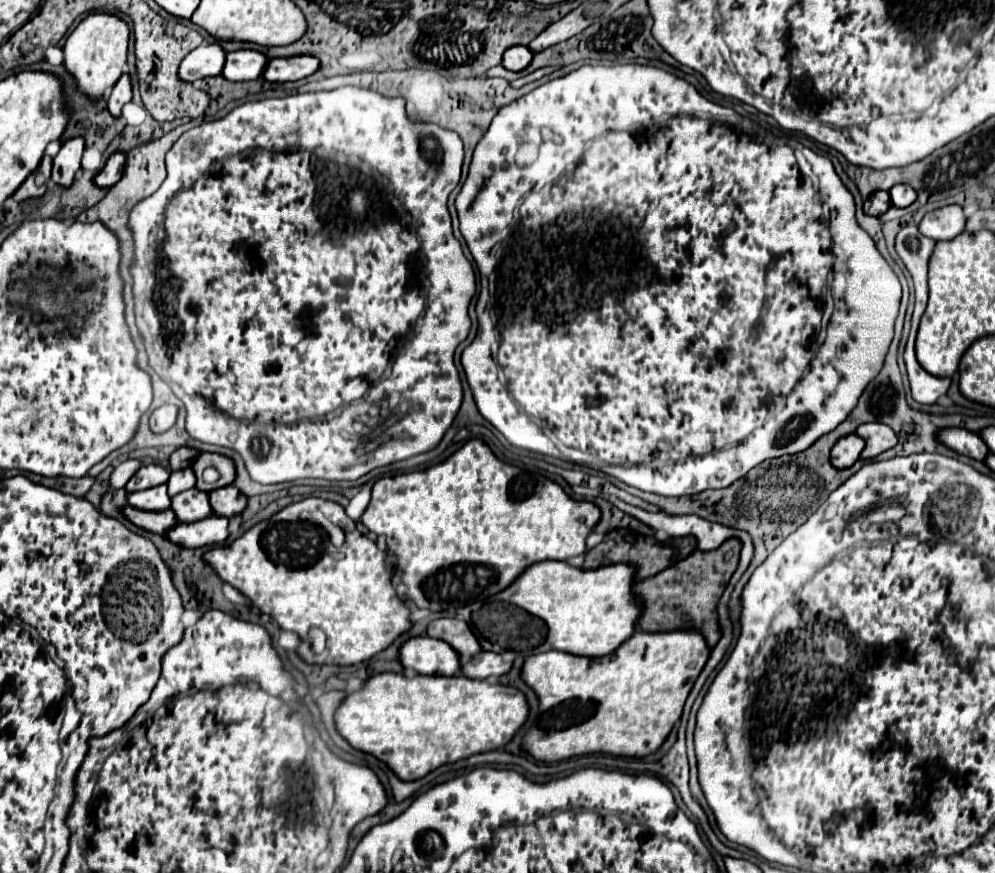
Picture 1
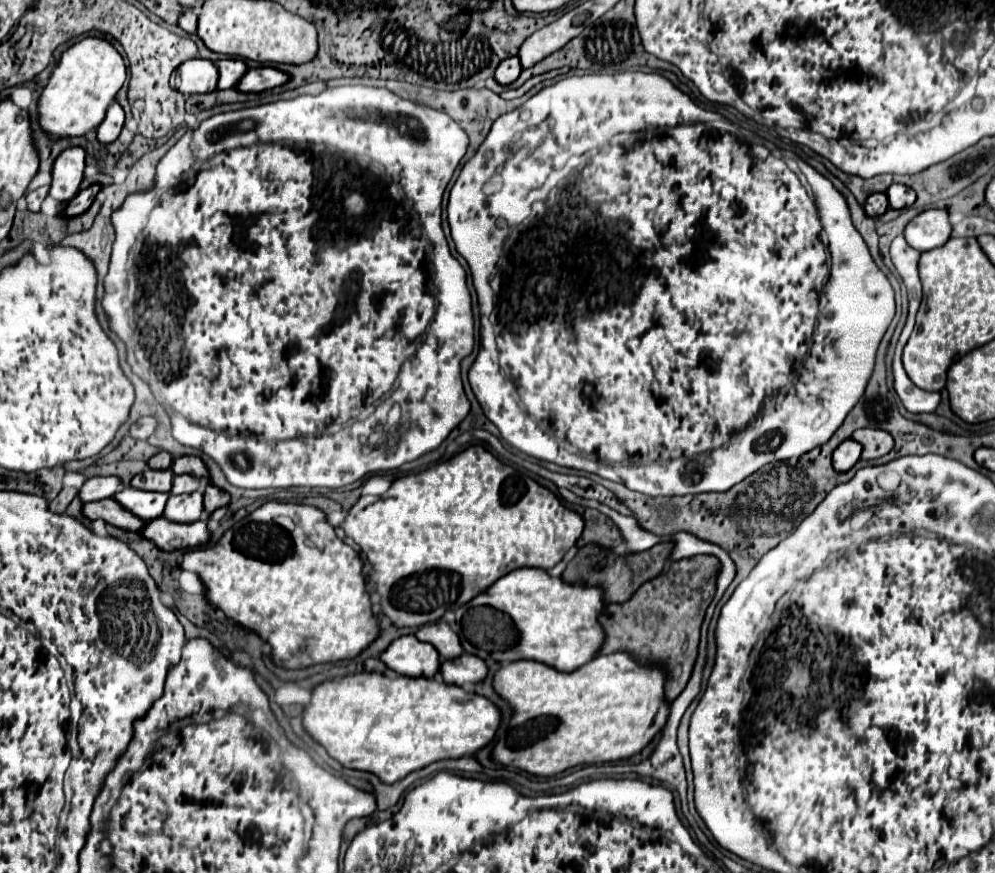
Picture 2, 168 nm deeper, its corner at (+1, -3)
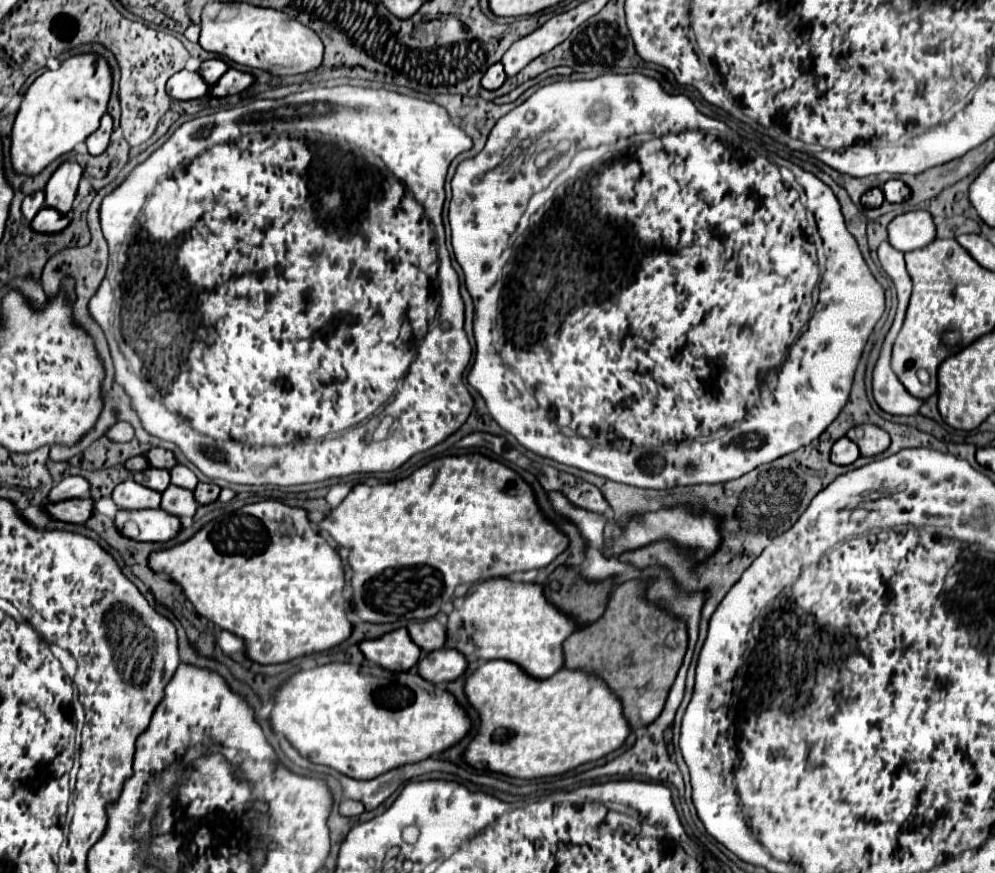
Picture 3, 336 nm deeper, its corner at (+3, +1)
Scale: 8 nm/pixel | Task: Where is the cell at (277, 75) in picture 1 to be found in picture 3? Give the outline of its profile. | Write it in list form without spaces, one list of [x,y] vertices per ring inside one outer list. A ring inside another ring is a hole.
[[[229,69],[215,87],[211,87],[211,95],[215,97],[225,97],[225,95],[235,95],[241,93],[243,89],[247,89],[251,83],[255,81],[255,77],[251,73],[245,71],[237,71],[237,69]]]

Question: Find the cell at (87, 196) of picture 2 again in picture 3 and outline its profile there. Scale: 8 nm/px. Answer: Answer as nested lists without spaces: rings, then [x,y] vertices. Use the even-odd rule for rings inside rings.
[[[43,207],[39,215],[35,215],[35,219],[31,221],[31,227],[35,227],[35,231],[61,231],[67,225],[69,215],[61,215],[53,207]]]

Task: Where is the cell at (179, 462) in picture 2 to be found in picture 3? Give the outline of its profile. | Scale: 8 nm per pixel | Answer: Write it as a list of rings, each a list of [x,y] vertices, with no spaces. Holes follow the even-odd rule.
[[[151,449],[147,453],[147,459],[149,459],[151,467],[159,467],[159,469],[173,469],[177,465],[175,455],[165,449]]]

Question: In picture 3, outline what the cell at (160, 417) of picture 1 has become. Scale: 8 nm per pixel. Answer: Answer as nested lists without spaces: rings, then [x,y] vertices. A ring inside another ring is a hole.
[[[119,421],[119,423],[115,423],[115,427],[111,427],[107,437],[113,441],[119,441],[119,443],[125,443],[125,441],[131,441],[135,437],[135,429],[127,421]]]

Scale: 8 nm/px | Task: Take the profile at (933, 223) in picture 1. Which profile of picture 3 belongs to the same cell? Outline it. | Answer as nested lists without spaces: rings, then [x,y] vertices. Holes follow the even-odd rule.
[[[907,211],[889,223],[889,243],[899,251],[927,247],[937,237],[937,227],[929,211]]]

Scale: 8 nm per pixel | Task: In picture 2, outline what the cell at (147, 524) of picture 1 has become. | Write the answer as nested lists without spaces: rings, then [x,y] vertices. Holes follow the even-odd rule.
[[[101,499],[101,501],[91,501],[83,503],[83,515],[91,521],[103,519],[105,523],[111,523],[115,527],[127,529],[127,531],[139,531],[143,527],[143,521],[135,517],[133,513],[125,511],[115,499]]]

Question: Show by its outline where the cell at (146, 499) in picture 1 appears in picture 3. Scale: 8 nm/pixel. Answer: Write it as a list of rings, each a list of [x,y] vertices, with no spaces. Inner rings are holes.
[[[131,477],[123,483],[119,483],[113,491],[113,501],[119,505],[119,509],[125,511],[139,511],[139,509],[159,509],[161,493],[143,487],[135,483]]]

